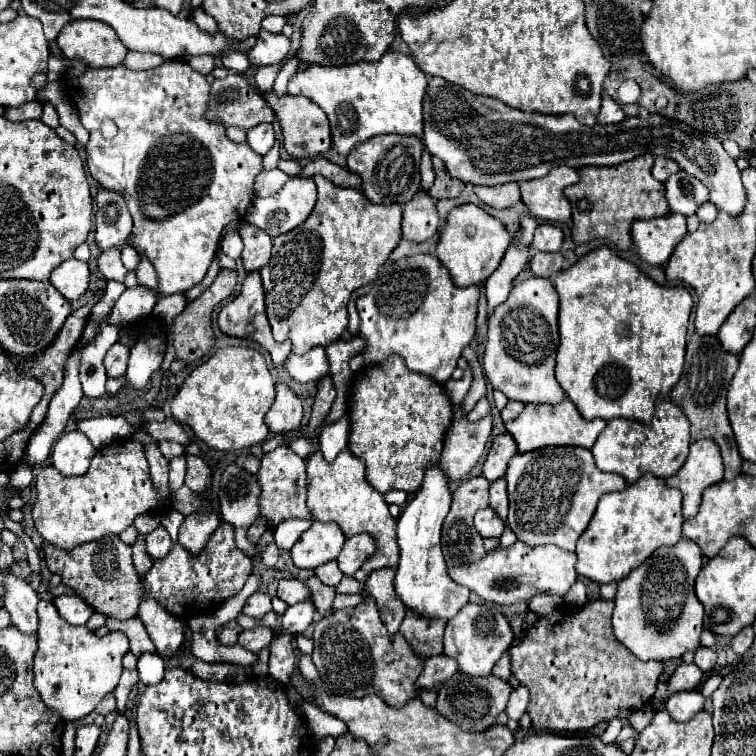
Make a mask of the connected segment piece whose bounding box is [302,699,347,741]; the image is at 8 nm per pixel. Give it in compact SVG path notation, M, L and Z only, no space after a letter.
M302 700L302 709L306 717L309 733L319 741L325 736L337 737L347 732L345 723L321 711L308 700Z

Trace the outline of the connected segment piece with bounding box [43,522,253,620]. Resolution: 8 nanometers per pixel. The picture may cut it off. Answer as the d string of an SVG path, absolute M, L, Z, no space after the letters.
M221 522L209 544L197 558L189 558L189 552L175 542L165 560L155 562L153 568L145 574L145 578L137 576L137 570L131 560L131 546L123 544L119 536L105 536L97 542L87 542L75 546L73 550L59 550L49 542L43 542L43 558L51 574L59 574L63 584L75 590L93 610L117 618L127 620L137 616L139 602L143 596L155 598L165 610L173 612L181 620L189 620L191 616L201 614L207 608L217 608L227 598L235 596L251 574L253 560L235 546L233 526Z

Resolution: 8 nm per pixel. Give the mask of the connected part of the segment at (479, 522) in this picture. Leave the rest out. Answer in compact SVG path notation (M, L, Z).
M483 508L475 514L475 528L483 538L499 538L505 528L505 522L497 518L491 508Z

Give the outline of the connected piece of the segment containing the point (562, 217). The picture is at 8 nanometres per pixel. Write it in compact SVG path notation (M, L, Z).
M555 168L547 176L521 182L521 196L533 216L547 222L567 222L571 204L563 196L563 188L579 182L579 170Z

